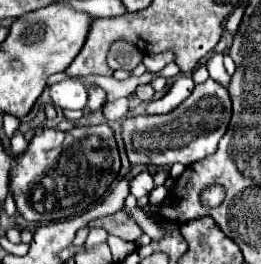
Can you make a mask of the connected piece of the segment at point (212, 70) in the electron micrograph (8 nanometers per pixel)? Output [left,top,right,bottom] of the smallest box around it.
[206,55,230,87]

